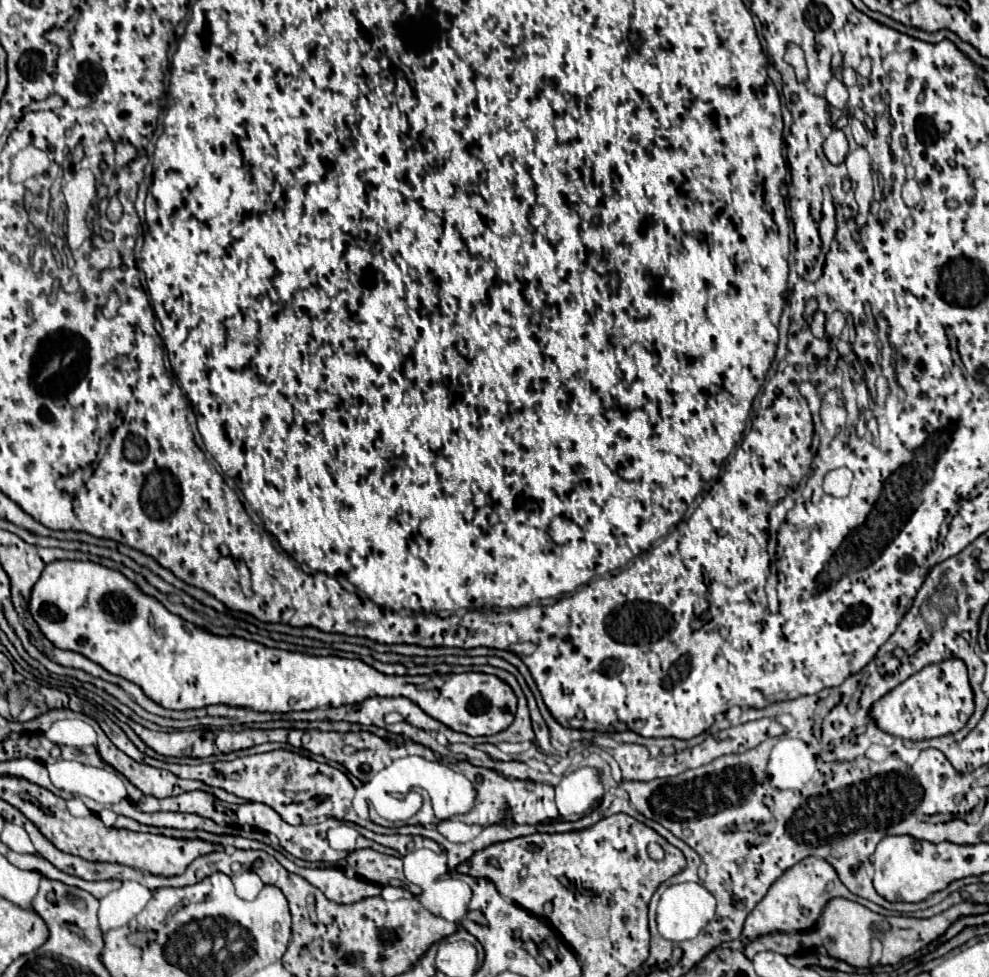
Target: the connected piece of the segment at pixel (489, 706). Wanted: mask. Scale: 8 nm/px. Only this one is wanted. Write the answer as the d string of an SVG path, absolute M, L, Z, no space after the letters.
M56 560L50 562L30 592L28 612L36 620L40 632L62 650L78 652L100 664L110 674L118 674L142 688L156 704L172 710L204 708L210 704L228 704L252 708L256 712L292 712L314 710L324 706L358 704L372 696L404 696L418 704L428 716L468 736L492 736L506 730L516 714L516 696L512 688L496 676L466 672L466 674L432 674L432 676L386 676L362 660L338 656L308 656L266 648L236 636L214 636L194 624L170 614L158 600L142 594L124 574L94 562Z

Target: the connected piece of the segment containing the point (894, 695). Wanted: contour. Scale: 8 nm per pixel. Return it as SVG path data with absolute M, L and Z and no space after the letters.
M950 658L948 662L930 664L912 674L892 692L882 696L870 708L874 724L890 736L904 740L930 740L944 734L958 732L972 716L972 688L968 684L968 672L964 662Z

